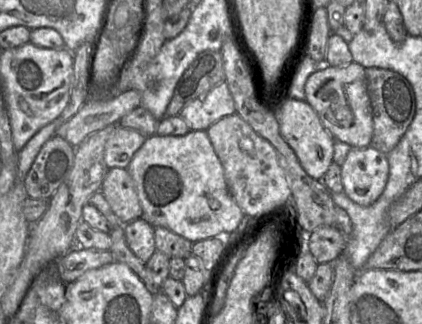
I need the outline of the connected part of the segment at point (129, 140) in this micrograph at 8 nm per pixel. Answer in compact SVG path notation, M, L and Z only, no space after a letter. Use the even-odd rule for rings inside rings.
M117 124L116 131L108 139L104 150L104 160L109 169L126 168L136 151L144 144L146 136L141 132Z

